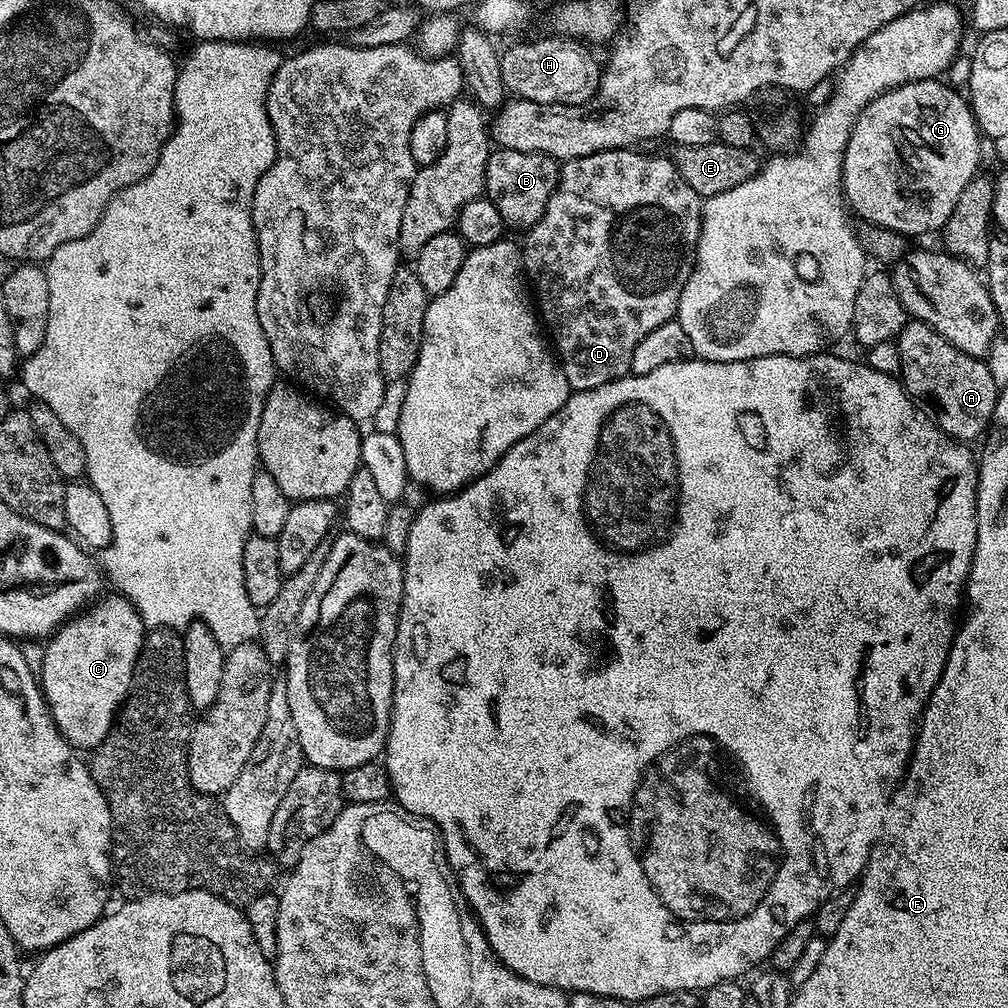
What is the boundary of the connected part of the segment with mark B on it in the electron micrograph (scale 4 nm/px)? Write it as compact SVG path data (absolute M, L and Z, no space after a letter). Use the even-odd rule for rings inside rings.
M501 147L488 153L484 179L486 198L494 202L494 206L498 206L498 214L502 214L509 229L533 228L542 218L558 181L560 181L560 164L553 156Z

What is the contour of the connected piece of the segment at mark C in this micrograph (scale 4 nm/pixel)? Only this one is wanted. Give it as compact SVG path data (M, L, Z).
M119 594L97 599L87 610L75 615L67 624L61 624L43 645L44 661L38 664L38 679L44 701L52 712L52 720L77 750L95 750L109 732L113 731L121 706L118 704L123 689L132 690L132 675L136 660L144 648L146 629L138 610L127 598Z

